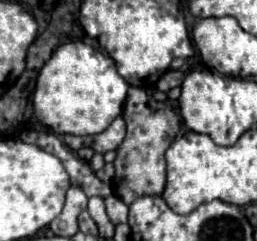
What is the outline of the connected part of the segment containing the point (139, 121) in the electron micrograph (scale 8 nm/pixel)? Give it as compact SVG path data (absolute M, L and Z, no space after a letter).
M142 87L128 89L122 117L126 121L128 133L124 143L116 149L116 159L114 159L116 175L112 181L112 189L114 195L118 195L126 205L132 205L138 197L162 195L166 185L164 153L180 129L180 119L168 103L160 103L154 97L146 95Z

